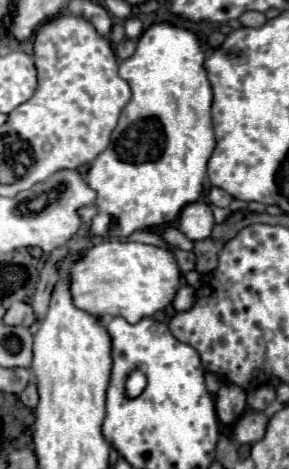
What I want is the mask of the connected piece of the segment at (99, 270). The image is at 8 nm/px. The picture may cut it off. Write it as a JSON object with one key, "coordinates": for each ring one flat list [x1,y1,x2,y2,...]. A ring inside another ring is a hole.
{"coordinates":[[111,239,87,249,85,257,73,251,65,261,65,271,71,277,73,303,95,315,121,315,129,323,143,317,153,317,173,303,181,287,181,269,173,249,145,245,129,239]]}

